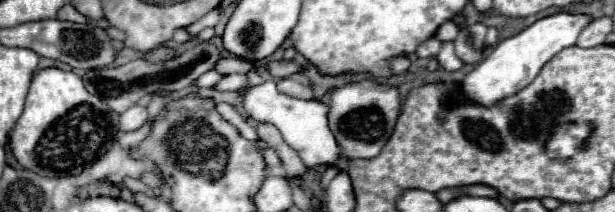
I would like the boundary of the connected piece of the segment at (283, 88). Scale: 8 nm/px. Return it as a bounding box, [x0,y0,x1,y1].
[277,79,313,99]

